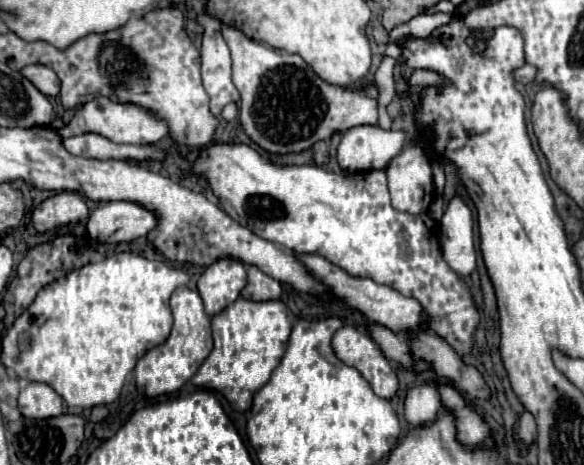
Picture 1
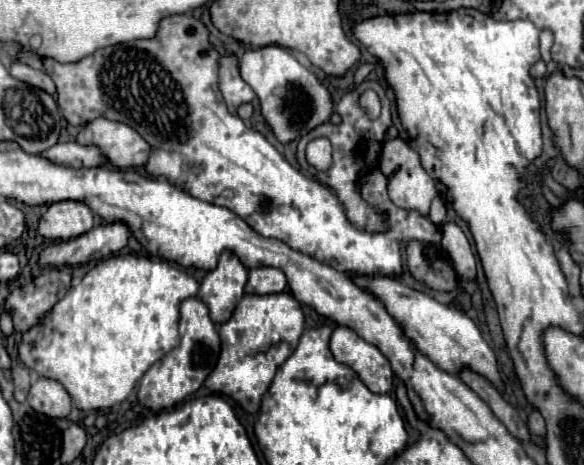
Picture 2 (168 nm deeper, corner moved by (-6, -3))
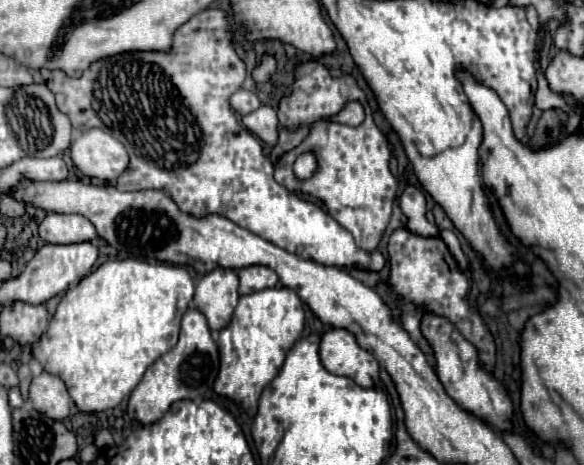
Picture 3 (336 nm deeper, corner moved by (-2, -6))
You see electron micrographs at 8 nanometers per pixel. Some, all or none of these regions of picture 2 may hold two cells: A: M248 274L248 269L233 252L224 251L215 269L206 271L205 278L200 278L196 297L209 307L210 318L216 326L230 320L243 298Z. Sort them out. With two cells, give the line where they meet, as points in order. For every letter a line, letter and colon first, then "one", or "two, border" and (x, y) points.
A: one

